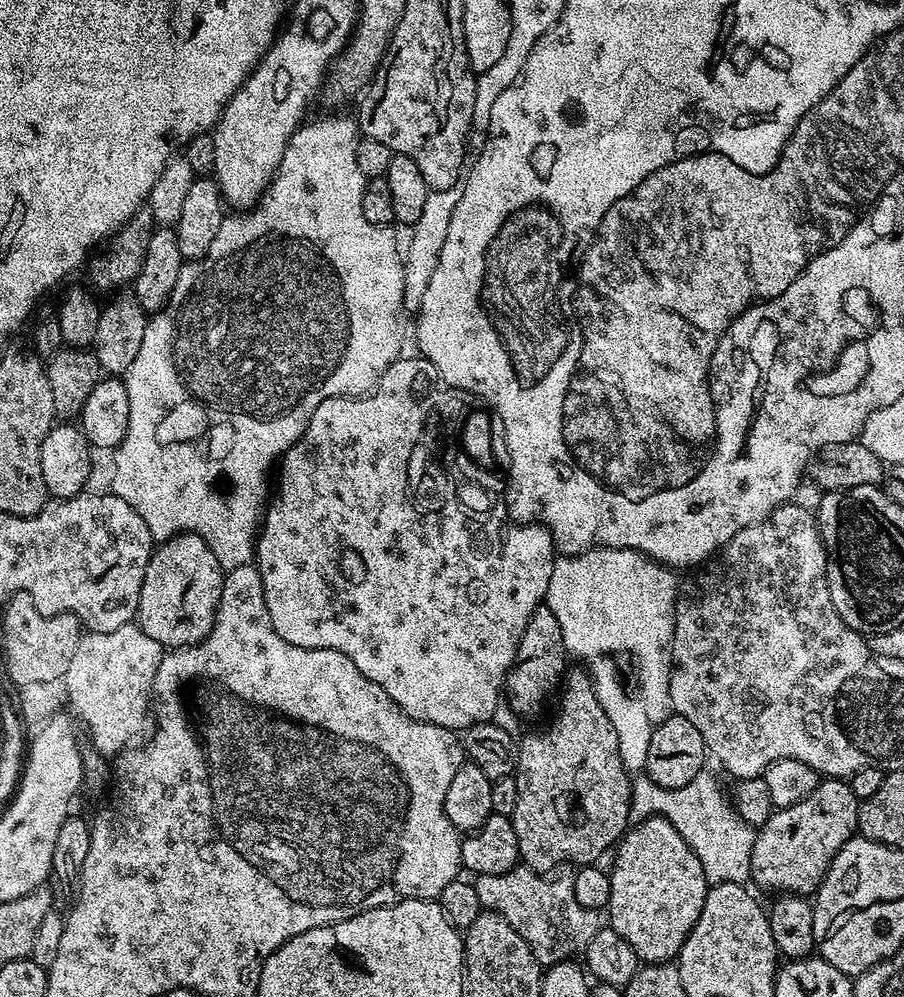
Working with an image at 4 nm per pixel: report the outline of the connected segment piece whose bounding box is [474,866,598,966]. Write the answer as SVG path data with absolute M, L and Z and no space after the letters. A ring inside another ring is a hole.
M517 866L501 876L478 876L474 880L481 909L503 918L528 943L536 963L541 966L551 966L579 957L598 931L597 925L595 926L597 917L593 913L585 912L578 906L578 902L574 902L574 886L571 879L548 879L552 878L545 878L530 868Z

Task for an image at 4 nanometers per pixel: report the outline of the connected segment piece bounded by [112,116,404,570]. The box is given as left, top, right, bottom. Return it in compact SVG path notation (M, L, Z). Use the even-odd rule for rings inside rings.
M332 116L326 120L316 120L313 124L309 122L301 123L297 128L296 133L292 135L291 142L286 146L286 150L282 154L282 162L278 166L278 170L272 176L272 182L268 186L267 192L260 197L258 203L251 210L245 211L243 214L228 214L225 215L222 226L218 230L218 235L214 238L214 243L210 245L210 250L200 260L185 262L182 270L178 274L178 282L174 282L174 290L170 294L170 298L166 302L166 306L161 312L155 313L149 319L146 326L146 334L142 334L142 346L138 346L138 354L134 357L134 362L128 368L126 375L123 377L124 385L126 386L126 394L130 400L130 420L126 426L126 438L122 438L122 442L112 456L114 464L114 480L112 492L118 498L122 498L122 502L126 502L132 509L142 518L142 522L146 522L146 526L150 530L153 541L163 542L169 540L170 537L185 532L193 532L201 536L210 546L210 550L214 554L214 558L218 558L221 568L231 570L249 563L254 556L254 545L257 535L262 527L262 521L266 513L266 505L270 500L270 484L268 488L268 475L273 475L274 465L283 457L285 452L290 450L290 446L294 446L294 442L298 442L298 438L302 438L302 434L306 430L306 426L310 422L310 418L314 414L314 410L318 410L318 406L322 402L326 402L335 396L347 396L349 398L360 398L372 391L378 383L378 377L385 372L386 369L393 367L397 363L396 359L400 356L400 346L402 344L402 332L400 330L400 312L404 308L404 260L396 253L396 240L388 233L387 227L376 228L370 222L366 222L366 218L362 218L362 194L364 193L364 185L366 183L364 175L358 170L358 162L356 161L356 146L358 143L358 124L355 119L352 120L348 116ZM320 276L324 276L324 324L328 324L328 332L332 332L332 368L322 364L322 360L318 360L318 340L316 340L316 330L312 328L316 324L316 316L320 316L320 308L318 306L310 306L310 290L300 290L300 280L320 280Z

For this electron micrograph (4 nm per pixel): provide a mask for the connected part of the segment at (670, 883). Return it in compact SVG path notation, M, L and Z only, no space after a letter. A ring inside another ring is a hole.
M653 816L639 821L637 826L629 827L622 839L615 845L616 857L610 867L610 902L606 915L612 919L614 931L634 950L637 961L649 964L667 964L675 961L680 948L686 942L698 914L702 914L702 902L709 890L704 871L698 858L688 848L688 843L680 837L680 832L663 816Z

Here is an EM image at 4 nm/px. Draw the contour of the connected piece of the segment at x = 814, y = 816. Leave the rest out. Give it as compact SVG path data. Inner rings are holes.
M828 782L817 787L816 791L804 800L789 808L773 811L765 824L759 825L752 851L751 883L760 888L769 888L776 894L812 894L819 888L828 867L834 862L838 850L847 840L853 839L856 827L858 801L851 787L844 782Z

